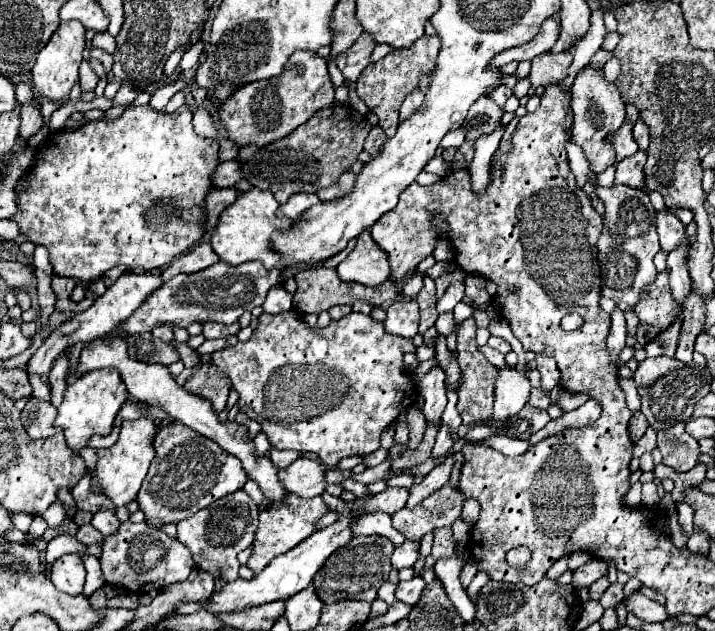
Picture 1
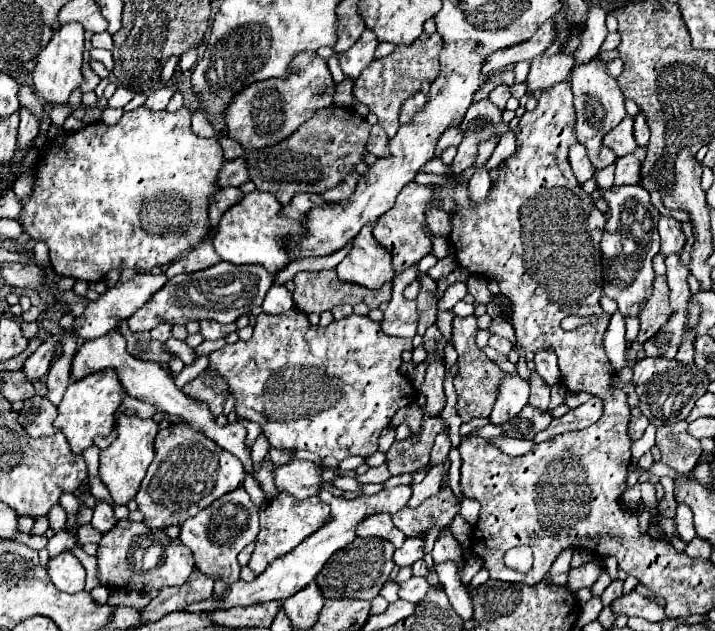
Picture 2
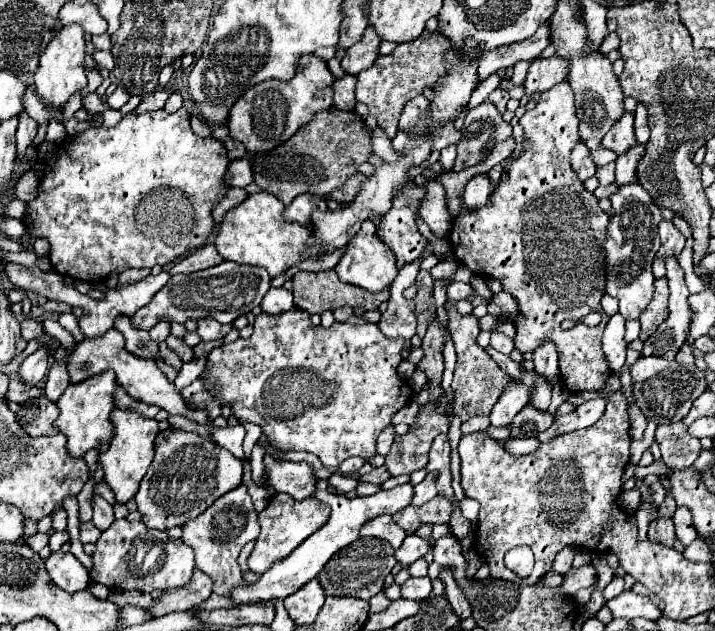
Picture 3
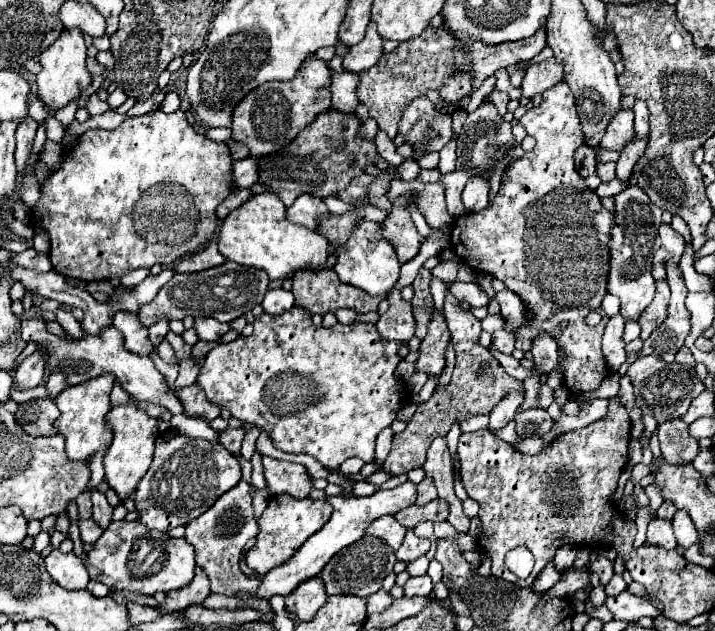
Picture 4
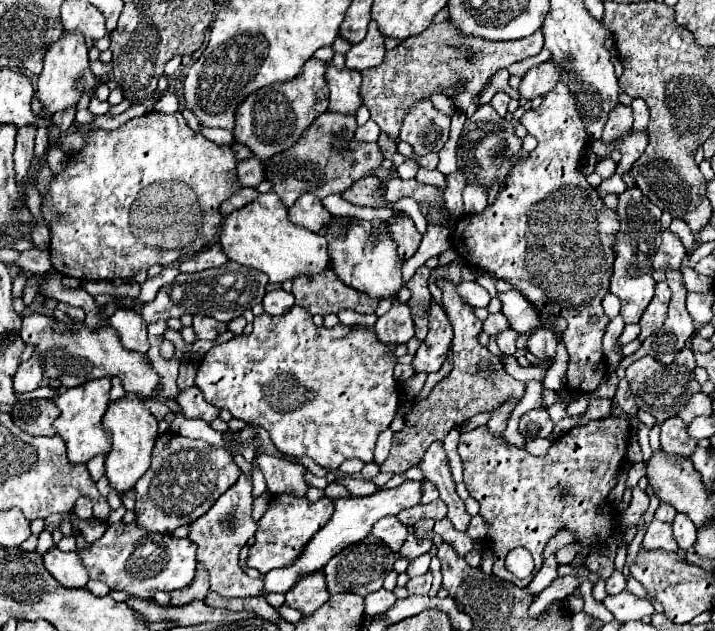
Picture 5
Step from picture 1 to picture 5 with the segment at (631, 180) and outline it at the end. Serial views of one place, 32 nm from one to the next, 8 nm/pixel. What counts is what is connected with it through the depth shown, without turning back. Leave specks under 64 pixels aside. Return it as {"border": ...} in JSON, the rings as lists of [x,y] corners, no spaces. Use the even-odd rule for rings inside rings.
{"border":[[[632,130],[628,136],[624,136],[624,140],[620,140],[616,144],[616,150],[622,154],[618,168],[616,168],[618,176],[630,172],[632,164],[642,156],[646,144],[648,144],[648,136],[644,132],[636,132],[636,130]]]}

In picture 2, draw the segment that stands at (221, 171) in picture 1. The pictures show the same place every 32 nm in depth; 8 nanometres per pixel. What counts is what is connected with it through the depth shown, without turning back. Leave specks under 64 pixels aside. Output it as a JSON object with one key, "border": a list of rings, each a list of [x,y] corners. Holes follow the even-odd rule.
{"border":[[[242,158],[224,162],[224,166],[220,168],[218,174],[218,186],[226,188],[226,186],[240,186],[248,182],[248,174],[246,174],[246,164]]]}

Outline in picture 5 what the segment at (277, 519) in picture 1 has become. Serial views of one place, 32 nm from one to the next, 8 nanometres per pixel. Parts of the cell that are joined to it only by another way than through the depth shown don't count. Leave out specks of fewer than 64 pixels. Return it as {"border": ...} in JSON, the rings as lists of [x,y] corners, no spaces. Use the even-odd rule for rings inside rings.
{"border":[[[288,494],[272,496],[268,510],[258,520],[256,542],[248,552],[246,564],[250,568],[256,568],[260,574],[266,574],[274,568],[282,568],[284,564],[292,564],[292,560],[296,560],[296,552],[300,552],[300,548],[304,548],[304,544],[332,518],[332,512],[332,500],[326,496],[318,502],[310,502],[308,498],[296,498]]]}

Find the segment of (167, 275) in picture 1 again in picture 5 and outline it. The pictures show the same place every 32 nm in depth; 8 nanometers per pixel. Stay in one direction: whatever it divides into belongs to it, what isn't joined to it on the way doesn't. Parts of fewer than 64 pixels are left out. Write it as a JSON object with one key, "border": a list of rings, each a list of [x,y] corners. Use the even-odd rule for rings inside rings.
{"border":[[[212,244],[210,248],[198,252],[190,260],[180,262],[178,268],[180,268],[180,272],[200,272],[200,270],[208,270],[208,268],[218,268],[226,262],[228,262],[228,258],[224,256],[224,252],[220,252],[220,246]]]}

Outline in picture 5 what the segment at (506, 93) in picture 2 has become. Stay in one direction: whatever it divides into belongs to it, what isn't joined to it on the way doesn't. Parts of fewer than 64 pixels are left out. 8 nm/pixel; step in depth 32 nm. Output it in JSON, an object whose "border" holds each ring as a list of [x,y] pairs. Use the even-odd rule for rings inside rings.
{"border":[[[498,92],[498,94],[494,94],[494,98],[492,98],[492,106],[496,108],[496,112],[504,118],[506,116],[506,108],[508,108],[508,102],[510,102],[510,96],[508,94],[504,94],[504,92]]]}

